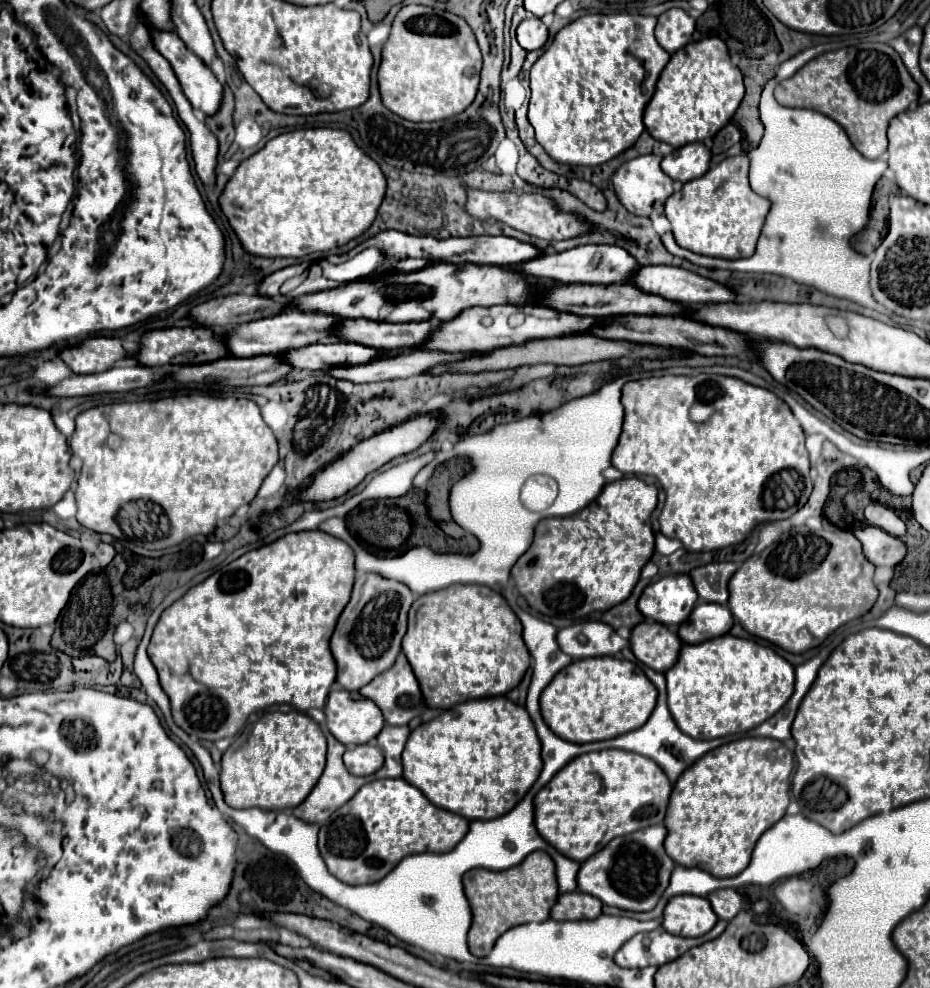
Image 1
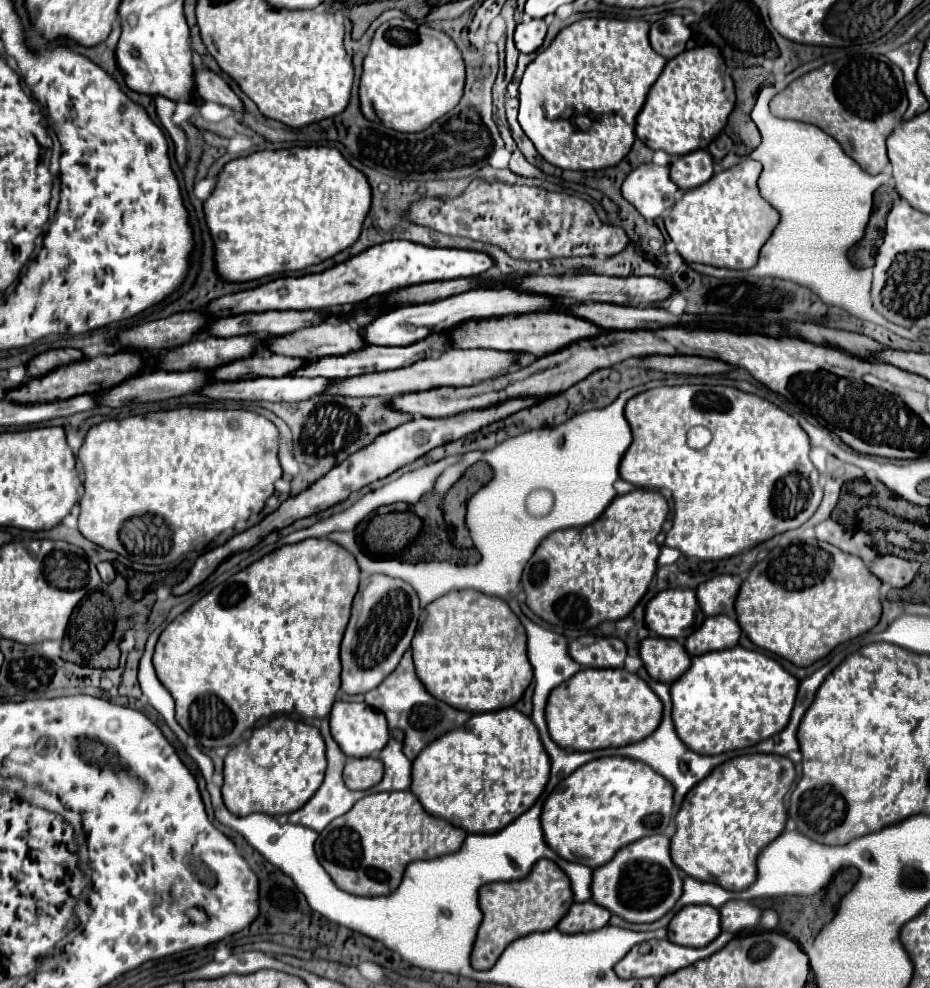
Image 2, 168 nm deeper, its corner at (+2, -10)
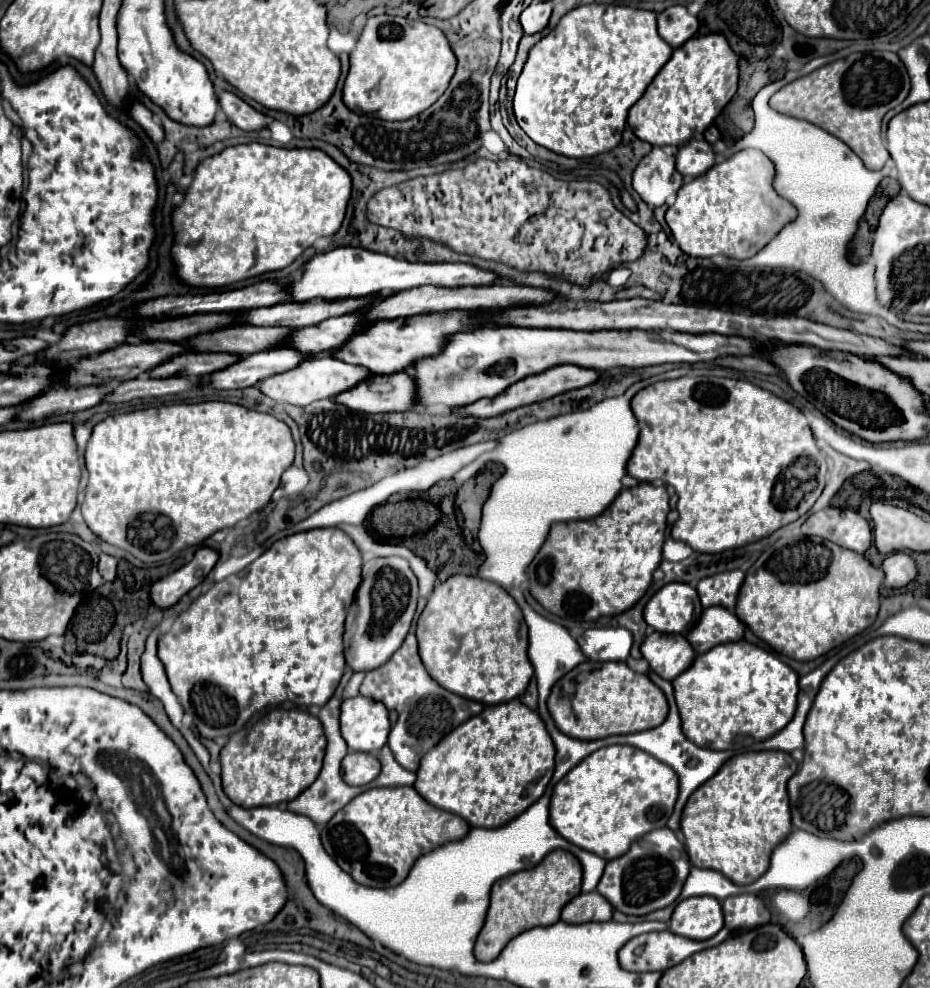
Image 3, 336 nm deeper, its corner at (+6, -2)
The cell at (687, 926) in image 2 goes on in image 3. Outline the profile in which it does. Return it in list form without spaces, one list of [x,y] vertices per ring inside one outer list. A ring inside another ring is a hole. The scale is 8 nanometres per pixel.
[[[695,896],[681,900],[671,916],[669,930],[673,934],[691,938],[691,940],[707,940],[715,936],[723,928],[721,902],[711,896]]]

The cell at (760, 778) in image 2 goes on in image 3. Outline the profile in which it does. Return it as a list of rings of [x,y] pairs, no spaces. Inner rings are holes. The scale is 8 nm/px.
[[[743,752],[701,784],[681,814],[685,850],[693,866],[717,870],[735,884],[755,882],[769,868],[773,848],[791,832],[787,782],[795,770],[797,762],[787,752]]]

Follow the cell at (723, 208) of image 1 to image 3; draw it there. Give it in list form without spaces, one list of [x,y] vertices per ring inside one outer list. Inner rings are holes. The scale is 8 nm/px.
[[[747,148],[723,160],[721,164],[715,164],[711,170],[693,178],[689,184],[683,184],[681,190],[677,192],[675,204],[669,206],[665,212],[665,222],[669,224],[671,234],[679,244],[679,248],[689,256],[699,256],[699,258],[711,258],[723,254],[727,258],[745,260],[755,256],[797,214],[795,208],[771,188],[773,174],[775,174],[773,162],[763,152]]]

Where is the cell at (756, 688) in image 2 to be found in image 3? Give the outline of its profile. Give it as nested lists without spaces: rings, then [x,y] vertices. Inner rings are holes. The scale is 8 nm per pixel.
[[[747,640],[719,644],[697,656],[689,670],[681,672],[673,680],[683,734],[697,746],[709,750],[741,750],[753,742],[761,742],[777,734],[793,718],[799,690],[797,680],[799,676],[787,664],[783,664],[775,654],[763,650],[761,646],[755,646]]]

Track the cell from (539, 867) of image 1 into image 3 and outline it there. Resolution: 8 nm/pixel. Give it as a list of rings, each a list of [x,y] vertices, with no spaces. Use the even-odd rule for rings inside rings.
[[[553,850],[535,868],[521,870],[497,880],[491,888],[491,904],[487,910],[485,924],[475,942],[475,958],[479,962],[491,962],[517,934],[535,926],[555,924],[559,920],[561,908],[579,892],[581,864],[573,854],[565,850]]]

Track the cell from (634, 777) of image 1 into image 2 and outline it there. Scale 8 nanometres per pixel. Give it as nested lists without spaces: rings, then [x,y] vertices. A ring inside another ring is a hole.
[[[607,756],[587,762],[577,768],[569,778],[559,782],[559,786],[549,794],[543,806],[541,824],[545,832],[545,842],[565,860],[577,860],[589,868],[599,868],[607,864],[615,852],[639,838],[651,834],[663,834],[673,816],[673,786],[667,778],[657,774],[643,762],[629,760],[623,756]]]

